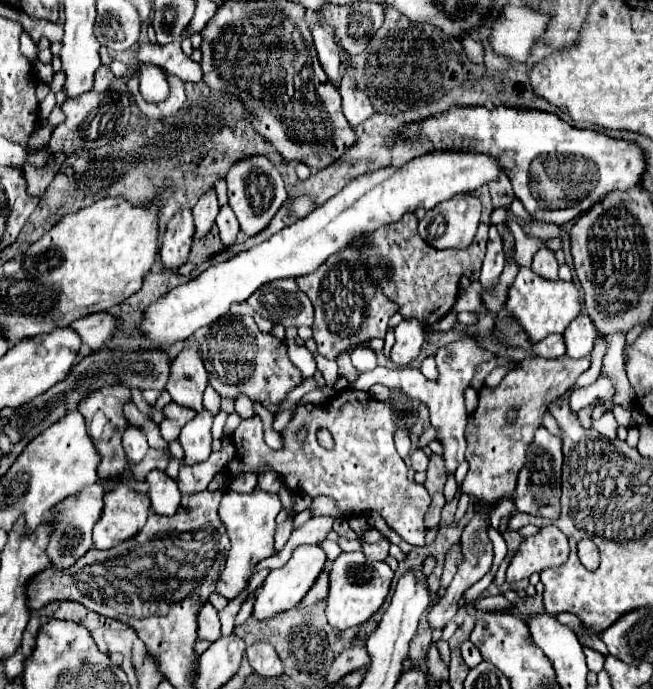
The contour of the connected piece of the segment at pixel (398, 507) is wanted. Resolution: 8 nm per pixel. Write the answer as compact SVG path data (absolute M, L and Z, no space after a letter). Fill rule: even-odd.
M346 389L338 399L330 401L324 409L312 409L306 417L300 417L296 411L294 421L290 421L284 439L282 451L272 451L264 443L262 421L260 417L252 417L242 421L232 435L236 443L236 459L226 465L226 473L236 477L242 471L276 471L284 477L286 485L296 493L306 495L328 495L336 499L336 505L342 513L364 515L368 511L380 511L386 523L410 545L424 547L424 515L430 505L430 495L422 485L408 481L408 469L402 457L394 447L394 431L396 419L402 411L410 411L406 423L414 425L416 419L416 403L406 399L400 391L392 391L392 403L386 405L382 401L372 399L364 391ZM300 425L306 425L308 435L306 441L300 443L296 433ZM328 429L334 437L334 447L324 449L316 441L316 431Z

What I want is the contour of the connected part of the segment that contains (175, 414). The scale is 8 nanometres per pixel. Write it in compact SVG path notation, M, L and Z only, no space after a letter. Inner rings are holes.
M176 403L166 405L164 411L166 411L166 423L160 427L160 433L162 433L162 437L164 437L166 441L178 439L182 427L196 417L196 411L194 411L194 409L180 407L180 405L176 405Z

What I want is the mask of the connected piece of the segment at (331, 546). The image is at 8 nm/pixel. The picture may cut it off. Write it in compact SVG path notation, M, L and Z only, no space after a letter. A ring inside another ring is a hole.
M322 539L322 541L316 543L316 545L320 545L320 549L324 549L324 553L326 553L326 557L328 557L330 561L334 561L334 559L342 553L342 549L336 545L336 541L330 541L330 539Z

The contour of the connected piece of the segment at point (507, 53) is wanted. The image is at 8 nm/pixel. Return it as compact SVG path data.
M506 7L492 27L492 47L498 55L524 63L536 37L542 37L550 17L528 7Z

